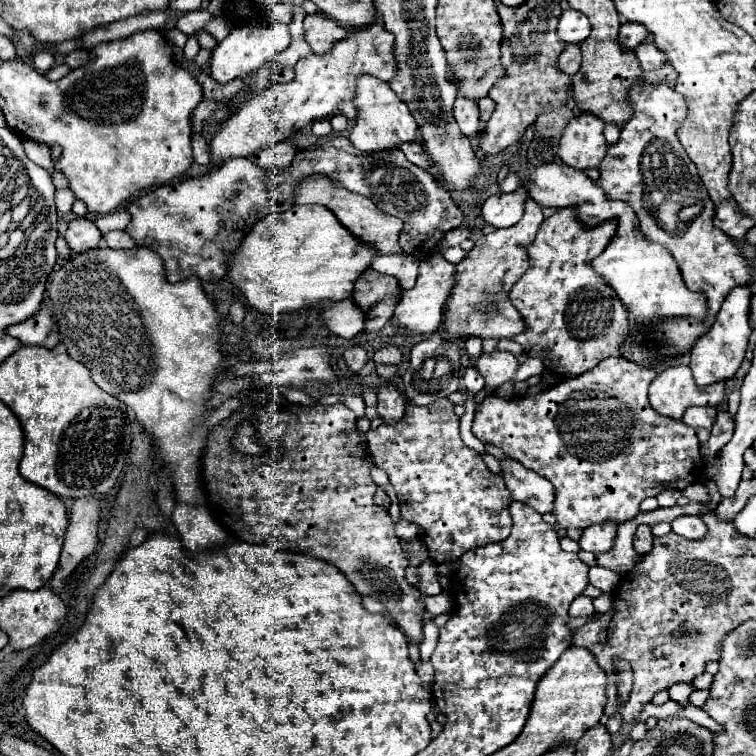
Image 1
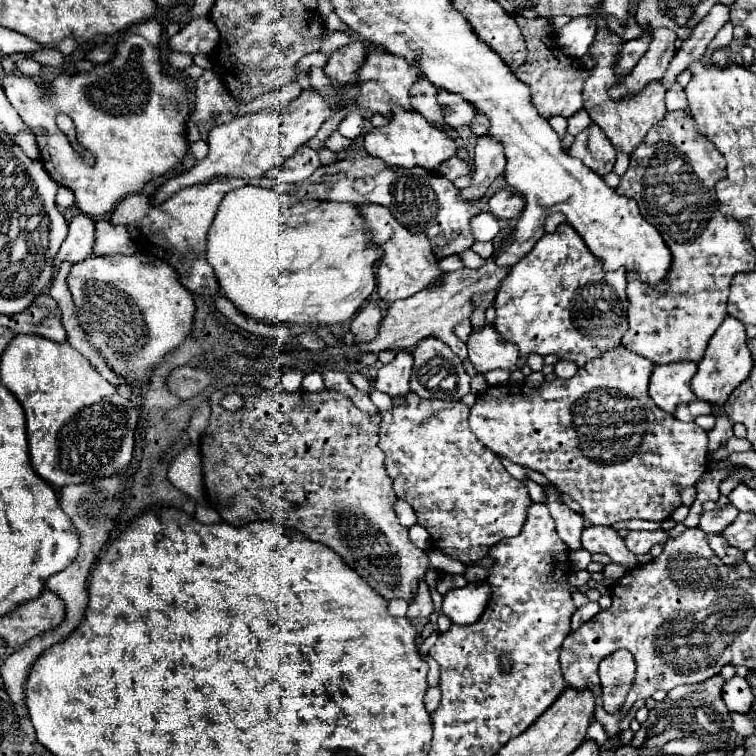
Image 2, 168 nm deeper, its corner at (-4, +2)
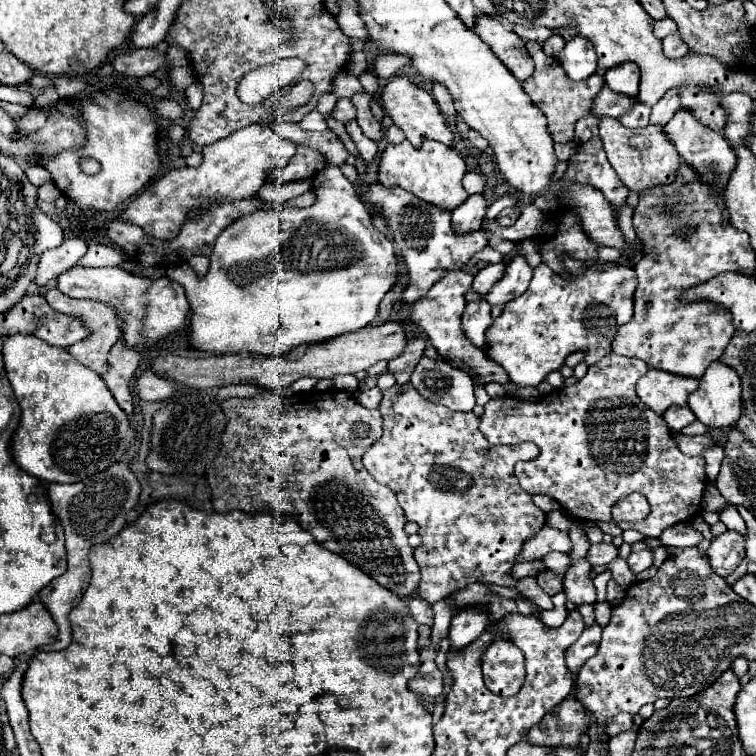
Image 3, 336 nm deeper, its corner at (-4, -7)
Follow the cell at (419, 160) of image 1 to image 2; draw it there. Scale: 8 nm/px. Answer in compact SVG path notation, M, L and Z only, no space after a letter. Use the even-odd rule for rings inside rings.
M453 158L451 162L449 162L449 160L443 162L441 168L439 168L439 172L441 172L441 176L445 176L445 178L449 178L449 180L455 180L455 178L459 178L459 176L469 174L469 172L471 172L471 166L469 166L465 160L461 160L461 158Z

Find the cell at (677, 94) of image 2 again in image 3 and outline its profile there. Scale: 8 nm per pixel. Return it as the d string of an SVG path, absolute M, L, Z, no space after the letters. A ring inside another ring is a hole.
M679 109L677 115L671 117L671 121L665 125L665 133L669 135L669 139L677 147L681 159L685 163L689 163L699 175L703 175L705 183L717 183L717 187L725 189L727 179L729 179L729 171L733 171L735 155L733 155L729 143L725 143L721 133L705 127L691 111L685 111L685 109Z

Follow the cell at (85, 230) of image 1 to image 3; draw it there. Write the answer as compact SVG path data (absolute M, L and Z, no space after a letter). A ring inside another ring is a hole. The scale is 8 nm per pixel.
M79 237L65 239L61 247L49 249L41 255L39 267L37 267L37 285L47 285L51 279L57 279L63 271L69 271L79 263L79 259L85 255L87 243Z

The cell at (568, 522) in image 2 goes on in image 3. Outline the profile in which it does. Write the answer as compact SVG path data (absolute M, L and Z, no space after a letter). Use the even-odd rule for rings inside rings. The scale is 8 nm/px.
M573 523L571 529L569 529L569 539L571 539L571 567L567 569L565 573L565 579L563 579L563 585L565 585L565 591L567 591L567 599L575 605L581 605L581 603L595 603L595 587L591 583L591 567L589 567L589 561L587 561L587 551L589 551L589 539L587 539L587 533L585 529L581 529L579 523Z

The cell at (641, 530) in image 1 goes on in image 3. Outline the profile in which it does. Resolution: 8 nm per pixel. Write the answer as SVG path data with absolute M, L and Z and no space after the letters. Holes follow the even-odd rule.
M641 549L641 551L631 551L627 557L627 563L633 573L641 573L653 565L653 551L651 549Z

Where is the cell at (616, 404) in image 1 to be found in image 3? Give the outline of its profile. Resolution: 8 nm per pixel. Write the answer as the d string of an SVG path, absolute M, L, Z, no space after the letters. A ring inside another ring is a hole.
M611 353L599 363L591 365L579 383L555 389L551 395L541 397L539 401L523 401L511 395L491 399L485 405L479 429L491 445L515 447L523 441L529 441L539 447L539 455L535 459L519 461L515 465L515 477L527 493L541 493L557 499L569 515L581 521L611 521L611 507L621 497L641 493L649 499L651 513L641 523L619 523L619 527L635 529L647 537L659 537L667 527L689 521L699 513L701 497L707 487L707 475L705 459L681 453L665 419L637 397L635 385L647 373L647 369L647 363L641 359Z

